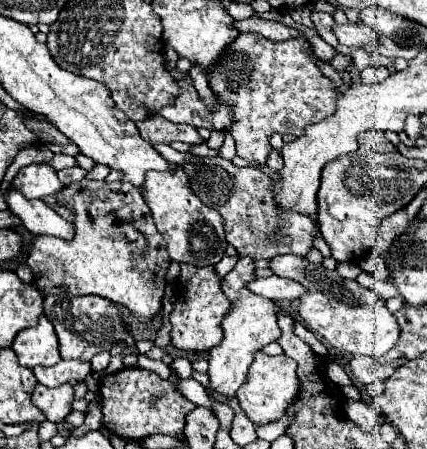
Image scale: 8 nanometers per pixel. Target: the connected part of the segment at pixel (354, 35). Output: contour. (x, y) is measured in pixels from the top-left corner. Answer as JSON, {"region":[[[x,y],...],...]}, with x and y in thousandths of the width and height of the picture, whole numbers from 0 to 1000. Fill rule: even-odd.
{"region":[[[850,49],[785,53],[780,71],[785,71],[794,98],[813,98],[813,102],[831,102],[831,107],[855,107],[859,98],[883,98],[874,67],[864,58],[855,58]]]}

